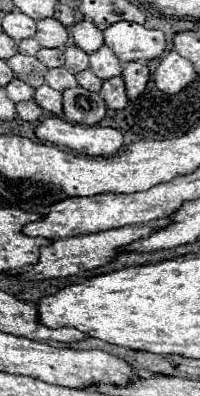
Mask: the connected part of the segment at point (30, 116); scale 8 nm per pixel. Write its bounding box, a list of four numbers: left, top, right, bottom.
[17,99,43,121]

